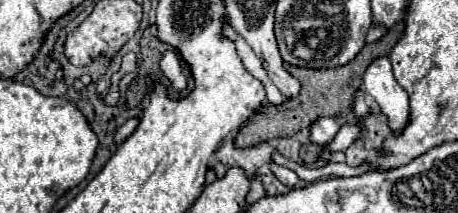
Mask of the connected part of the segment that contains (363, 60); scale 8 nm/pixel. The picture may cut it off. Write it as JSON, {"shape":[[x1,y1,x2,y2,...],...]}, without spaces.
{"shape":[[404,22,394,24,388,30,386,36,382,36,378,42,366,44,362,48,362,52,350,64,344,64,344,66,338,66,338,68,308,70,308,68,298,68,298,66,284,64,286,70,302,82,302,90,300,90,298,98,286,100,280,106,266,106,264,110,256,112,252,116,252,122,242,126,240,134,236,136,236,144,244,148,244,146,254,146,254,144,260,144,260,142,266,142,266,140,272,140,272,138,294,136,296,132,300,132,304,128,310,128,322,116,348,116,352,112,352,104,354,104,356,92,362,86,362,76,364,76,366,68,374,62,374,58,382,58,382,56,388,56,392,52,392,48,404,36,404,28,406,28]]}

